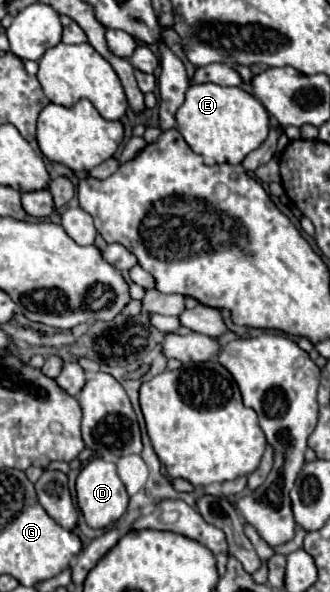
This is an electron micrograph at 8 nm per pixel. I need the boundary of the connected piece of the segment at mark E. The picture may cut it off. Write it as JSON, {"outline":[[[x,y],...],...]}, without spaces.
{"outline":[[[214,83],[190,85],[186,99],[176,111],[176,129],[186,143],[204,157],[206,165],[242,163],[248,153],[258,149],[270,131],[270,115],[264,105],[242,87],[222,87]]]}

